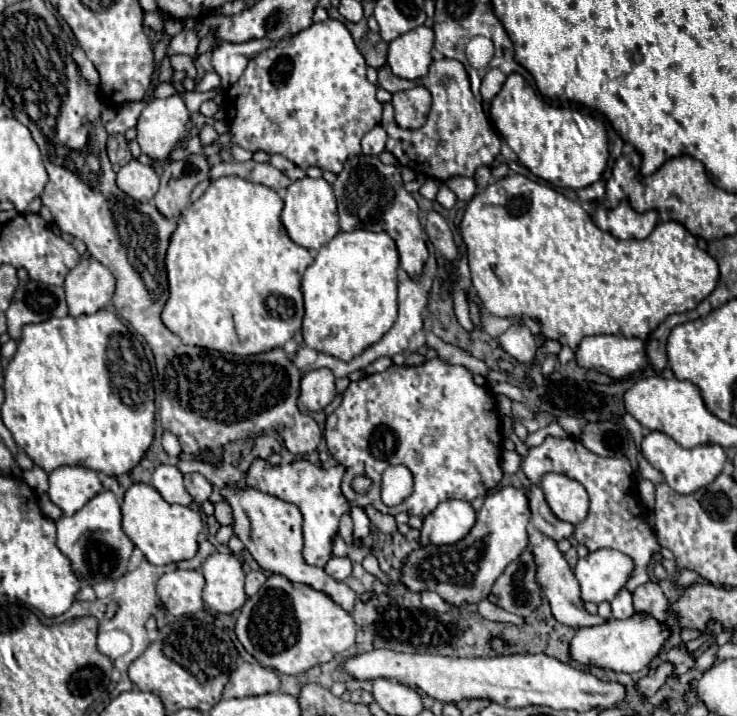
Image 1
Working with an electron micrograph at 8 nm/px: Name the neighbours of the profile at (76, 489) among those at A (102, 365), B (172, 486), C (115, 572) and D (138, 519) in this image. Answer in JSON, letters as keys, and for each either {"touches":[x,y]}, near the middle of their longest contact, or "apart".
{"A":{"touches":[76,464]},"B":"apart","C":{"touches":[84,504]},"D":"apart"}

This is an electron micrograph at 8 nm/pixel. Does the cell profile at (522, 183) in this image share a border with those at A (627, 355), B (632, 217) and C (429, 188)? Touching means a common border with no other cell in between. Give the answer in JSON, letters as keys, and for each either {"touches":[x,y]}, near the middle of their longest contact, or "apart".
{"A":{"touches":[611,334]},"B":{"touches":[621,238]},"C":"apart"}

